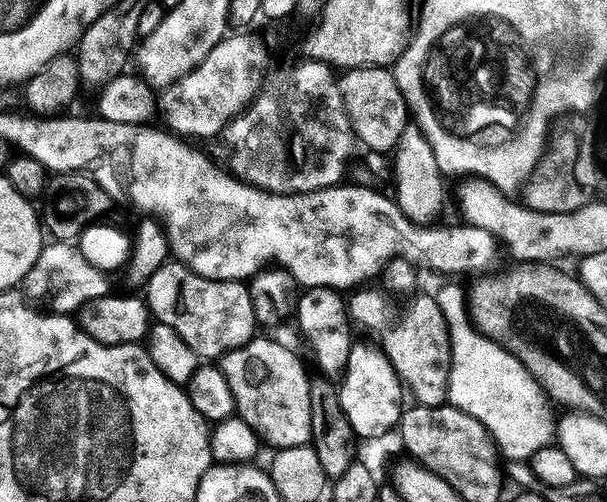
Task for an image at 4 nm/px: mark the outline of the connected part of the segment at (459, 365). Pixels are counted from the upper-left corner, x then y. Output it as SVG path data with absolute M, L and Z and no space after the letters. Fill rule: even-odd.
M444 286L435 291L434 297L442 308L442 316L446 316L452 345L447 401L474 416L505 459L531 458L538 448L549 445L554 438L554 424L548 420L548 408L544 404L546 395L536 383L536 377L506 347L476 329L465 287L463 290L460 286Z

